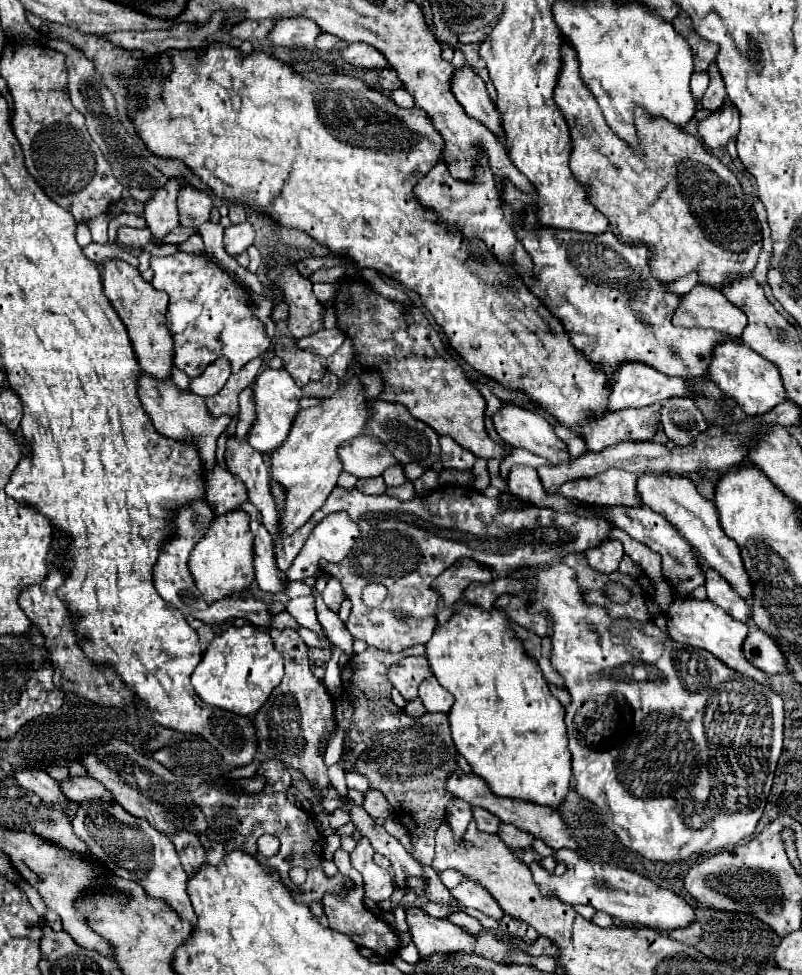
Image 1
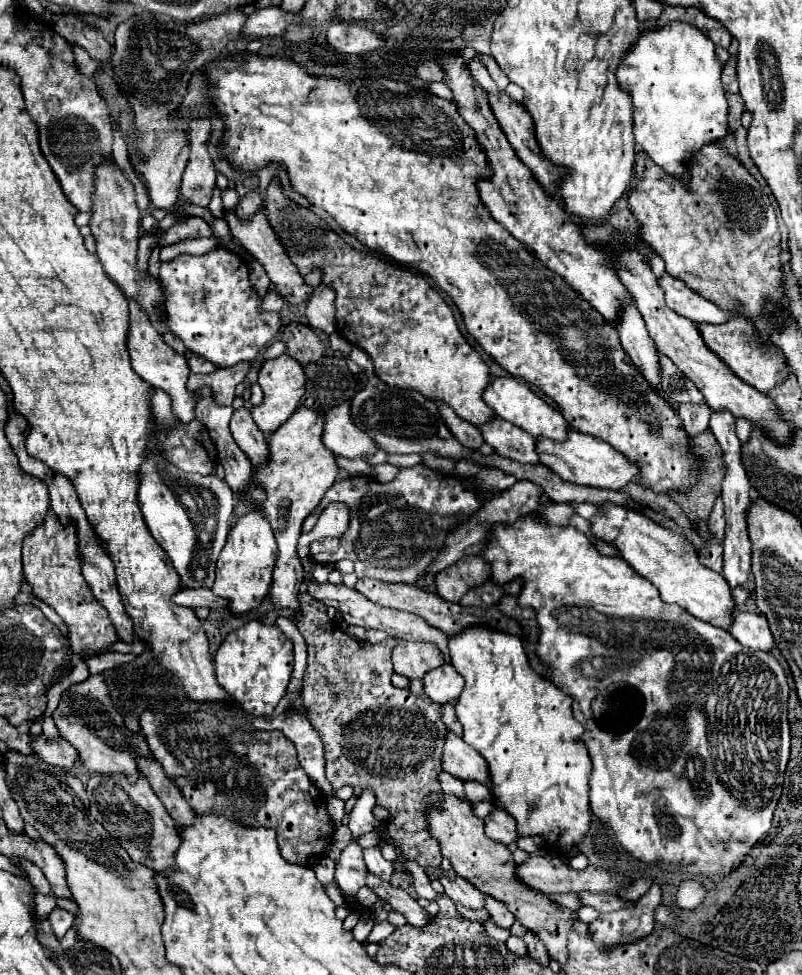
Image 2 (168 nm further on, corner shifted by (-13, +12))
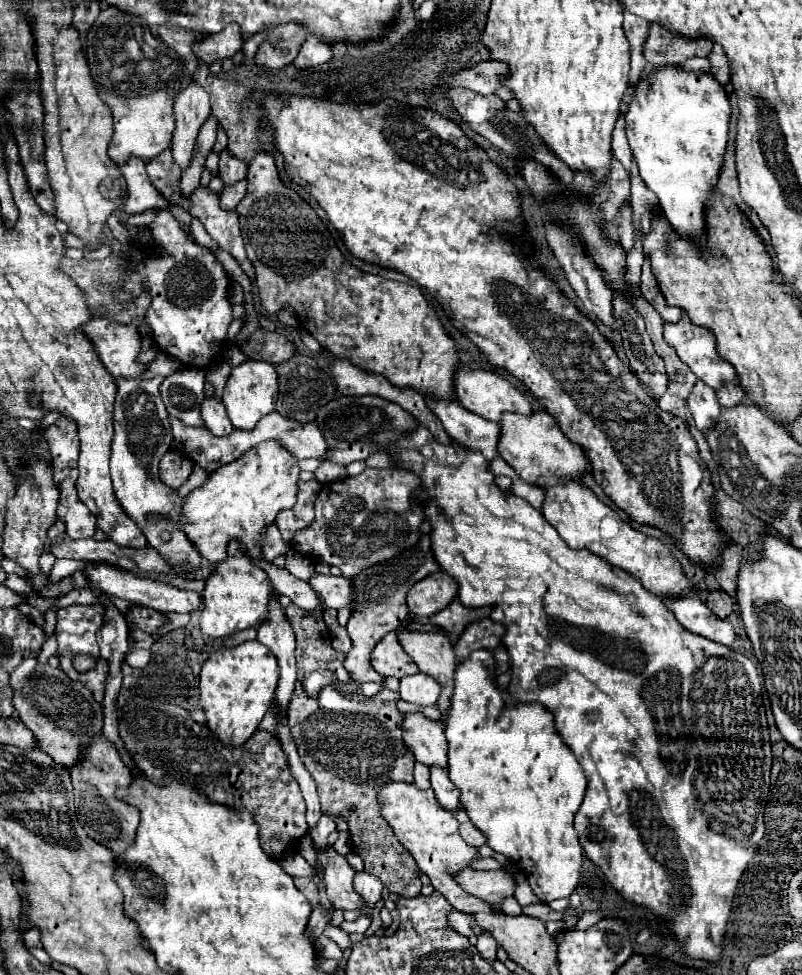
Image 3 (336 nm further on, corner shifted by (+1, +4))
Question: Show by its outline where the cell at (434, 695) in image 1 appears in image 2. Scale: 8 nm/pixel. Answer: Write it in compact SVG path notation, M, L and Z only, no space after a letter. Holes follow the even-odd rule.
M443 664L423 676L423 690L437 704L445 704L445 702L455 704L463 684L465 684L463 678L451 664Z

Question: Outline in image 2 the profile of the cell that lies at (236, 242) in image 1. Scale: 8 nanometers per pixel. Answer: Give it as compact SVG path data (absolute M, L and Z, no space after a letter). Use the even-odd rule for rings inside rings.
M249 192L247 196L243 196L239 200L239 204L235 206L235 212L237 212L237 216L247 218L249 214L253 214L253 212L257 212L261 208L261 202L263 200L261 200L261 196L257 192Z

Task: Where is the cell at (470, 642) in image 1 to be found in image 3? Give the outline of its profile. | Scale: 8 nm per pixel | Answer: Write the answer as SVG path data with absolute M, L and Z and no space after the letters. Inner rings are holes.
M473 652L457 664L455 690L443 722L449 740L449 778L461 792L461 804L471 822L487 836L487 844L521 868L539 900L569 898L579 880L581 844L573 828L573 816L585 796L587 780L569 746L555 730L553 716L539 702L519 702L497 686L495 658L491 652Z

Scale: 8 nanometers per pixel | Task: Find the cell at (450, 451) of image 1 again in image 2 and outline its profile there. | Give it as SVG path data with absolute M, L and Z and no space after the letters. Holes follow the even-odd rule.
M439 402L437 408L439 408L439 414L441 414L443 422L445 422L447 428L451 430L451 434L453 434L463 446L467 446L467 448L471 448L471 450L477 450L477 448L483 444L481 432L479 432L475 426L471 426L467 420L461 420L447 404Z

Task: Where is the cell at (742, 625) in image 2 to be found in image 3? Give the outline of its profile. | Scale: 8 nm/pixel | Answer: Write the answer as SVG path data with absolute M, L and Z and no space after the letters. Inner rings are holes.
M689 596L685 600L673 600L667 606L675 618L693 634L705 636L707 640L733 646L735 642L735 628L729 620L717 618L697 596Z

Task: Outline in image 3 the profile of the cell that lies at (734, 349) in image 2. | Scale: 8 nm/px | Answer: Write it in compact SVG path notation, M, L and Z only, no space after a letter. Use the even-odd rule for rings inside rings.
M685 314L677 324L665 324L663 338L665 338L665 342L667 342L671 348L675 348L677 356L681 358L681 362L685 362L685 364L691 368L691 372L693 372L699 380L703 380L707 386L711 386L713 390L719 390L719 388L725 386L725 384L739 384L739 376L737 376L735 368L733 368L727 360L723 360L723 358L717 354L713 332L707 330L707 328L701 328L701 326L693 324L687 314Z

